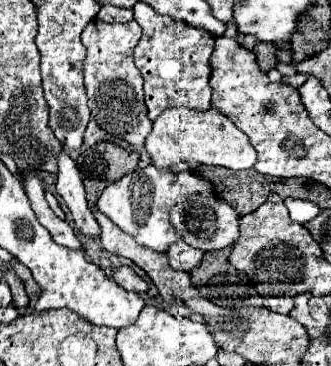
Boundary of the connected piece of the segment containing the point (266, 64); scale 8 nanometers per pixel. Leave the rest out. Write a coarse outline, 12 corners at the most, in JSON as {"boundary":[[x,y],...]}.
{"boundary":[[258,42],[252,50],[262,72],[276,66],[276,46]]}

